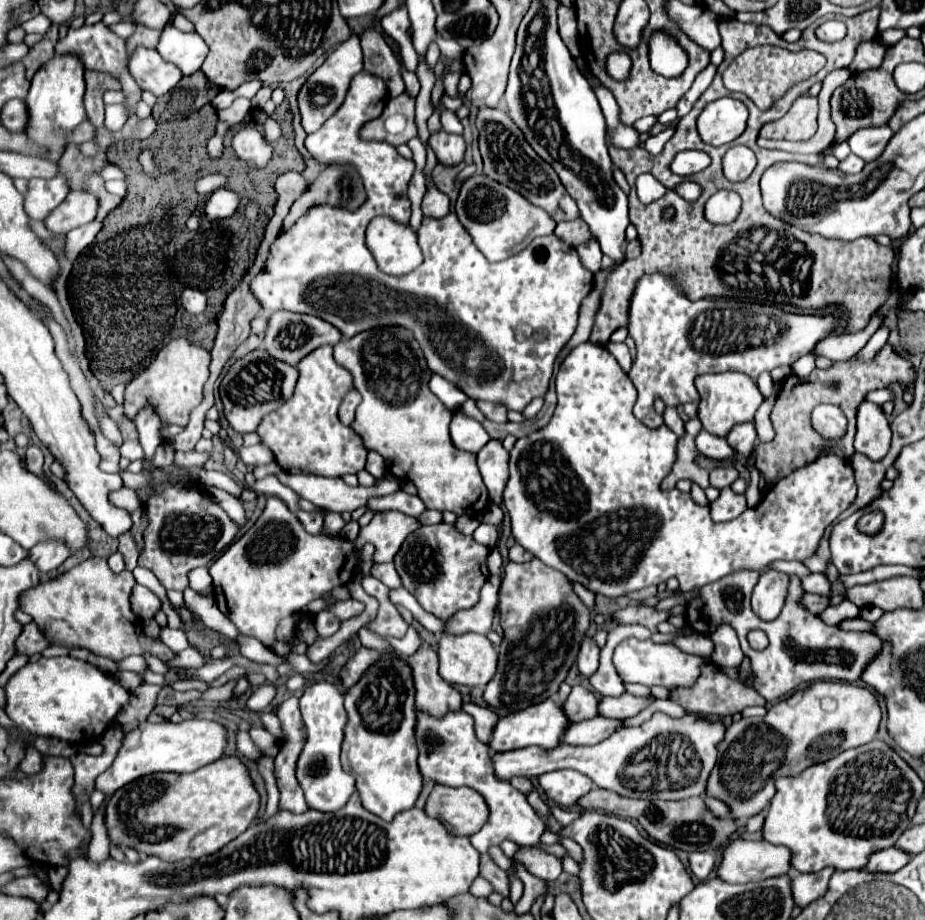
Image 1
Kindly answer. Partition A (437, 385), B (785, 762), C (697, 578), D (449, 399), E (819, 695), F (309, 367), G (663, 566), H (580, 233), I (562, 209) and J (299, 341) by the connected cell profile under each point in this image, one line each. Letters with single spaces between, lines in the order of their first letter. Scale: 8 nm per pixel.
A D
B E
C G
F
H
I
J

